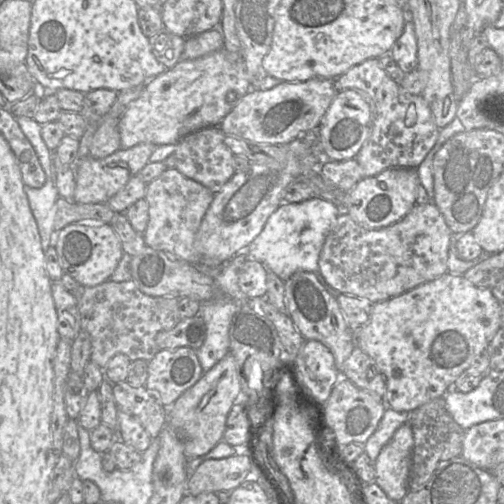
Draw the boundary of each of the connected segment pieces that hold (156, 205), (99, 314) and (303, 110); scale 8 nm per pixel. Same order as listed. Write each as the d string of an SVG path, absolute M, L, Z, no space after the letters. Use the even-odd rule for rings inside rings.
M176 168L166 169L146 185L144 199L149 205L149 221L143 232L145 244L194 266L202 266L203 259L197 252L194 241L213 197L214 193L209 188L185 177Z
M108 280L94 287L80 285L72 293L78 302L81 329L90 335L90 361L104 369L116 354L126 355L130 361L150 361L158 352L156 335L171 330L180 320L178 298L151 297L142 293L133 280L114 282Z
M310 79L305 82L281 82L265 91L250 89L220 122L225 135L232 135L256 143L286 145L300 133L319 124L337 95L335 79Z

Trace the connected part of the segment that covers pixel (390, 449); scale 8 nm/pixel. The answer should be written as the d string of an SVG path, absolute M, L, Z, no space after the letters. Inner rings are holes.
M405 423L394 432L373 463L375 483L396 502L401 502L409 491L413 443L411 426Z

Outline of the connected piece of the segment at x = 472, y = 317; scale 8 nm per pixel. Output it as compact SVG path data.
M449 272L398 296L372 304L368 322L354 332L355 346L370 356L385 377L384 402L398 412L410 412L443 397L447 387L486 349L501 323L500 306L486 288L479 288L463 275Z

